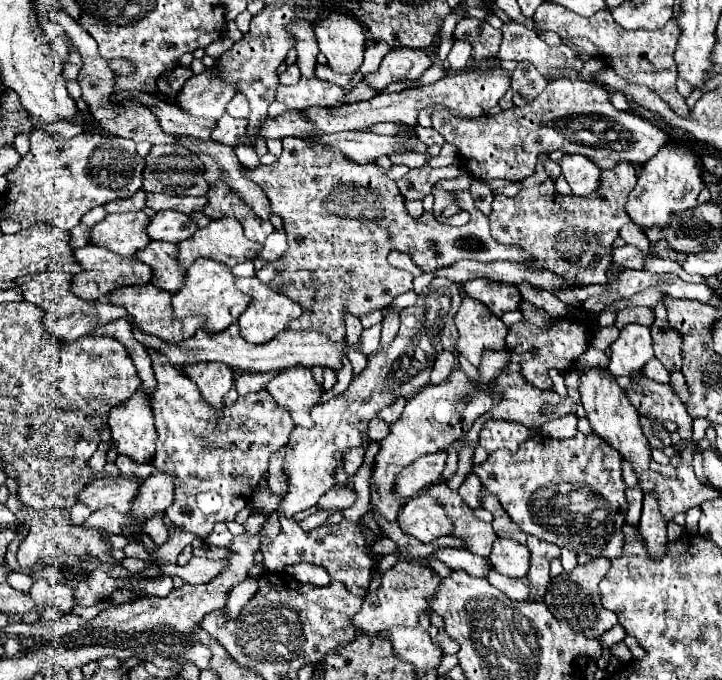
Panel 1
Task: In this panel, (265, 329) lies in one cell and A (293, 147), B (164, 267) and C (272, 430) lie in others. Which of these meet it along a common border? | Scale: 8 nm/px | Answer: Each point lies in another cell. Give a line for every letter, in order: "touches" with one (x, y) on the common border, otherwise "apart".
A: touches (285, 297)
B: apart
C: apart

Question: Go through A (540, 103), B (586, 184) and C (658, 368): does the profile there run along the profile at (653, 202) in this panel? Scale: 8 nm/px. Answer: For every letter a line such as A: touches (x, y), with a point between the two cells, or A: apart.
A: touches (658, 151)
B: apart
C: apart

